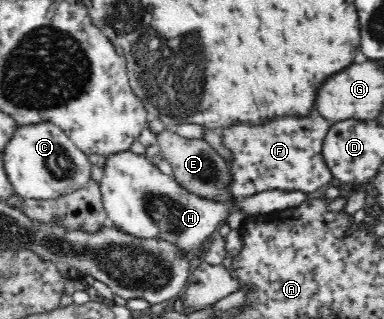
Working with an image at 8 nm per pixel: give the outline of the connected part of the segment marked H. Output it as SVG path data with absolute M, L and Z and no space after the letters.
M130 150L110 155L100 189L109 225L125 236L174 245L178 260L190 260L195 254L199 255L211 234L226 220L224 206L185 192L173 176L159 171L150 157Z

